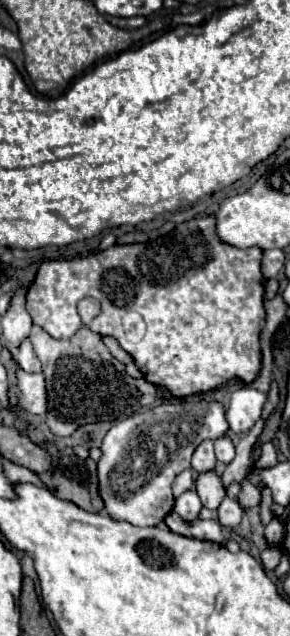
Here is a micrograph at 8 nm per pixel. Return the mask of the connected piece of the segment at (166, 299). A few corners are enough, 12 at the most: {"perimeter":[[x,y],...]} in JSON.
{"perimeter":[[215,214],[43,262],[53,338],[113,336],[183,398],[261,370],[261,248]]}

